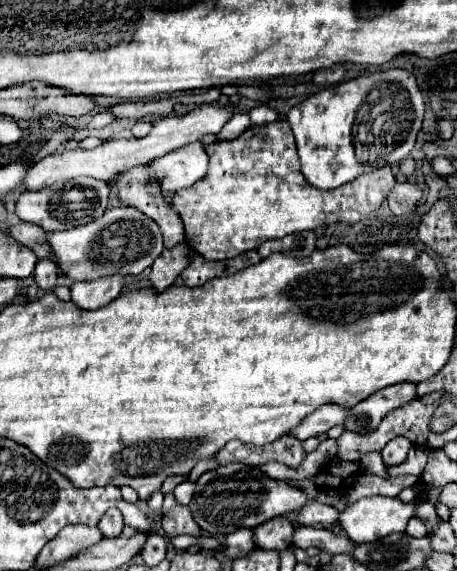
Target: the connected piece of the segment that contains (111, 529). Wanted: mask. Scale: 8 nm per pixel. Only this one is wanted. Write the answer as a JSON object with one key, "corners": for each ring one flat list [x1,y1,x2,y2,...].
{"corners":[[109,509,109,511,101,517,101,521,99,521,97,527,101,529,103,537,119,537,119,533,121,533,121,529,123,529,123,517,121,517,119,509]]}

